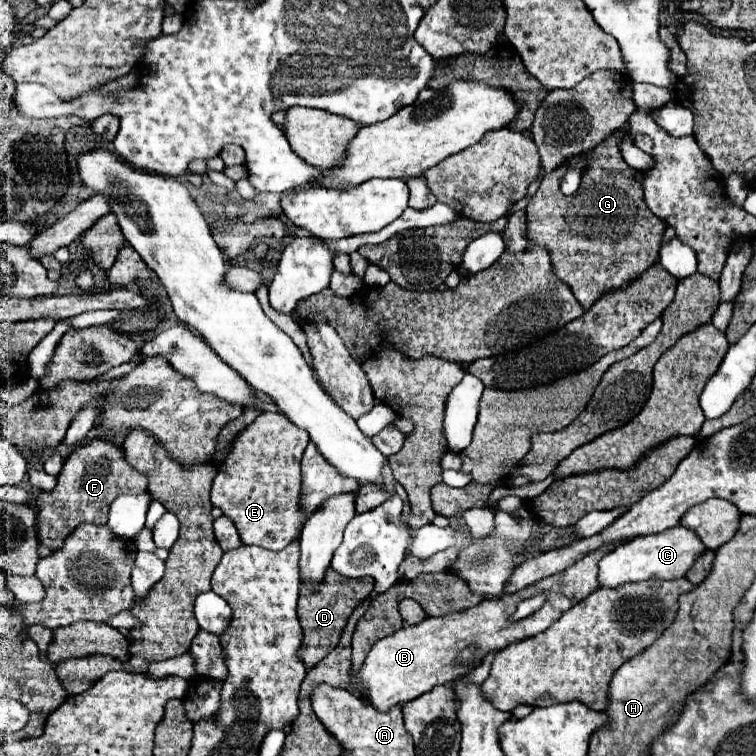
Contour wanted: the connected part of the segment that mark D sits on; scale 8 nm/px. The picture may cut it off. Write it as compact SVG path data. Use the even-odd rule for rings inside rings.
M331 567L327 569L327 575L323 577L323 583L315 587L315 591L299 591L299 605L297 605L297 617L303 627L303 645L299 649L299 659L305 663L307 669L315 667L323 657L327 657L339 643L341 631L347 625L347 619L351 611L363 603L373 591L373 579L349 579L343 575L337 575Z

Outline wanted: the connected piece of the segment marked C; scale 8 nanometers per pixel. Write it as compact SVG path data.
M681 525L671 527L661 533L651 533L643 537L635 537L629 543L617 547L617 551L611 551L607 557L601 559L599 563L599 587L619 587L623 583L633 583L633 581L645 581L645 579L677 579L685 577L691 563L699 555L703 555L707 547L699 539L695 531L689 531Z

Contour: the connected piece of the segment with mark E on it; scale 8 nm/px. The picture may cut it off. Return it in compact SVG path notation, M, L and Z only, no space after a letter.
M261 413L255 423L251 423L247 429L239 433L239 437L233 441L233 447L229 451L229 457L225 463L217 465L219 473L213 481L211 489L211 501L215 507L221 507L223 515L233 519L241 541L245 545L259 545L265 549L281 551L291 541L295 541L303 529L303 511L299 505L301 495L301 457L309 443L307 431L295 427L285 415L281 413Z

